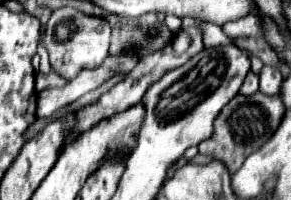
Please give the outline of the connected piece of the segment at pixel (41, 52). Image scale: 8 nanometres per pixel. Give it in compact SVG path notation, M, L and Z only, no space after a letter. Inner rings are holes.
M44 26L41 28L41 33L40 33L40 39L38 43L38 48L37 48L37 54L40 56L40 66L39 66L39 72L41 73L48 73L51 69L51 66L49 64L49 55L47 50L44 48L42 45L42 37L44 35L45 28Z

